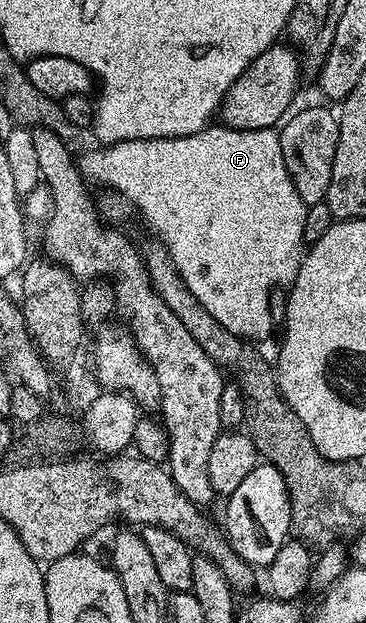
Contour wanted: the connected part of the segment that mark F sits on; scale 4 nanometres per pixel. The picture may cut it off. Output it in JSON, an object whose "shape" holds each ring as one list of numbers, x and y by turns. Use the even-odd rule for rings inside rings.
{"shape":[[211,125,204,131,197,131,195,135,185,135,184,137,176,137,175,139,137,139,136,141,124,141,123,143,102,145,99,146,99,148,99,151,90,151,83,159,79,158,77,160,78,169,82,172,83,176,85,176,91,184,93,184,92,182,99,183,100,186,106,187,102,189,109,189,111,192,117,193,121,198,126,200,127,204,132,205,133,210,135,207,135,209,146,218,147,225,158,234,157,242,165,247,166,252,172,257,172,261,176,265,176,269,179,271,179,275,183,279,184,285,186,285,192,295,196,297,196,301,198,301,200,305,202,305,204,309,206,309,208,313,228,331,228,333,238,335,240,339,247,341,257,341,256,339,264,338,270,331,270,294,273,293,274,286,276,286,277,283,286,283,285,285,293,284,296,273,298,272,298,266,302,264,302,256,304,254,304,244,302,241,304,237,304,217,306,216,306,208,308,206,300,197,300,193,296,193,296,185,292,185,292,177,284,165,284,153,280,149,279,132,272,127,252,129,251,131,231,131,230,128,225,125]]}

